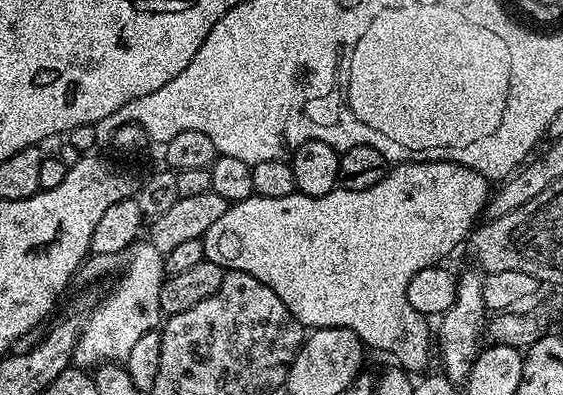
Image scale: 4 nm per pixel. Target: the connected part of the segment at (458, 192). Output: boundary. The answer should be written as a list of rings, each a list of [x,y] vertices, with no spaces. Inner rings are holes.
[[[408,161],[395,164],[387,172],[386,177],[380,179],[380,183],[376,183],[364,191],[335,187],[331,193],[325,193],[319,197],[311,197],[309,193],[295,191],[292,195],[284,195],[280,199],[268,199],[255,195],[243,201],[235,201],[226,208],[224,215],[220,215],[220,219],[216,219],[216,223],[212,223],[212,227],[208,227],[205,237],[202,238],[202,246],[206,252],[205,260],[216,263],[223,271],[239,269],[252,275],[252,279],[260,279],[260,283],[269,287],[280,299],[280,303],[284,303],[284,307],[288,307],[291,315],[307,330],[347,329],[361,339],[363,346],[370,348],[371,345],[374,349],[383,349],[384,352],[391,353],[398,360],[395,362],[407,373],[422,375],[431,368],[429,365],[430,353],[432,357],[432,325],[420,311],[416,311],[412,307],[412,303],[405,301],[408,283],[412,283],[412,275],[416,275],[416,271],[424,271],[424,267],[445,262],[445,257],[461,241],[463,244],[469,238],[479,220],[477,217],[483,216],[491,192],[491,182],[487,181],[484,175],[463,165],[457,165],[451,161]]]

